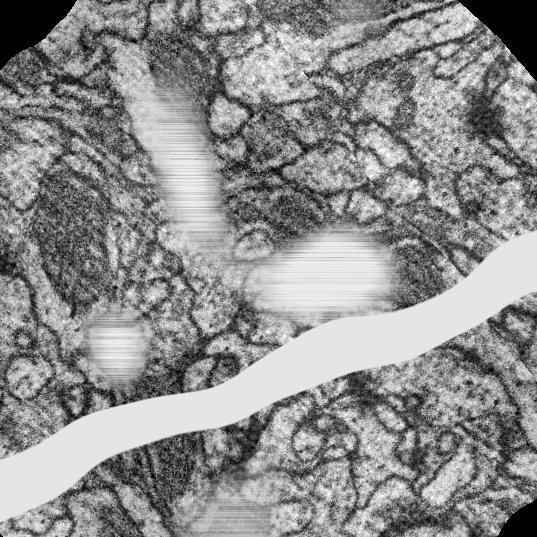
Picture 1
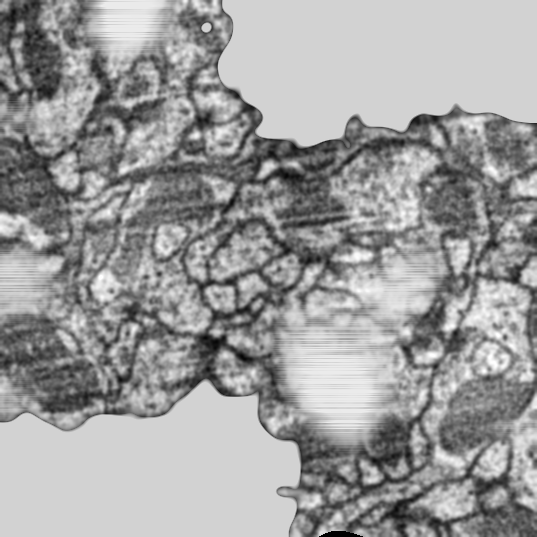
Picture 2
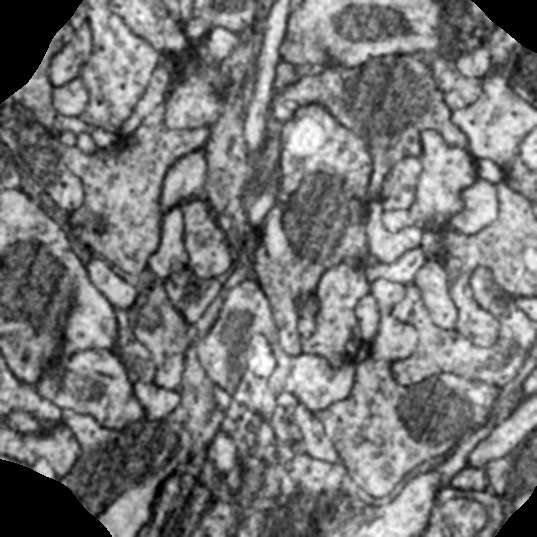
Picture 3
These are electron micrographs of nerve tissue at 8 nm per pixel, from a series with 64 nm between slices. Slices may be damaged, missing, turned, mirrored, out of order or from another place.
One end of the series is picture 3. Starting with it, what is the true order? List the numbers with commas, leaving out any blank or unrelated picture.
3, 2, 1

